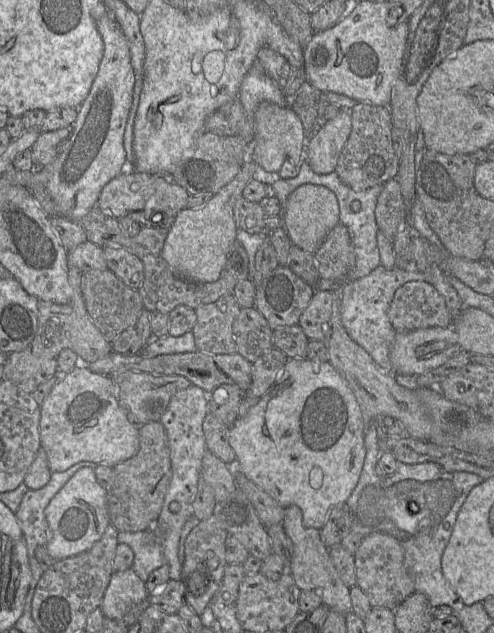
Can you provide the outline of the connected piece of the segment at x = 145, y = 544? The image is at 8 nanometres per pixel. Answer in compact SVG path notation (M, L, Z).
M154 529L139 532L119 532L118 542L127 544L134 552L132 569L146 582L156 569L167 564L160 545L159 534Z

